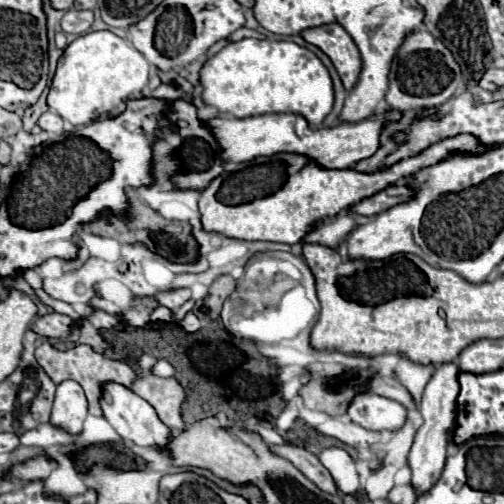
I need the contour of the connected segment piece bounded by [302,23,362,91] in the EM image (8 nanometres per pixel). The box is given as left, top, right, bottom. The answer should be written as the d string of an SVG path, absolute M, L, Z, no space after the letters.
M328 23L322 27L306 29L302 33L302 37L308 43L320 47L330 57L330 61L334 63L334 67L342 79L344 89L350 91L356 85L358 75L362 71L362 57L360 57L356 43L346 33L346 29L338 23Z

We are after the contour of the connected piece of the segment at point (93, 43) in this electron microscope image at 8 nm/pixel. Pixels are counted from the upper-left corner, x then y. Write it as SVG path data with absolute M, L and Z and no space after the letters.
M90 31L64 49L48 91L48 107L72 125L96 123L148 85L148 69L144 55L122 37L110 31Z

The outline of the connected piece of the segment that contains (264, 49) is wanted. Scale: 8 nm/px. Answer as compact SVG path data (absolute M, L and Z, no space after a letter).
M242 39L228 43L202 65L200 87L206 105L238 119L264 113L298 113L308 119L310 127L318 127L334 103L332 79L324 63L310 49L292 41Z

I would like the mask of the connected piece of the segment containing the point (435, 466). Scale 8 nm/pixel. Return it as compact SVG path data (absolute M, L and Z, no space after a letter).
M454 363L438 365L436 373L432 375L432 379L426 385L426 391L422 395L420 415L422 415L424 423L416 431L414 443L408 453L408 463L410 463L410 471L412 471L412 487L418 495L426 493L440 479L440 473L446 463L446 445L450 439L450 431L456 423L456 397L460 391L458 373L460 373L460 369Z

